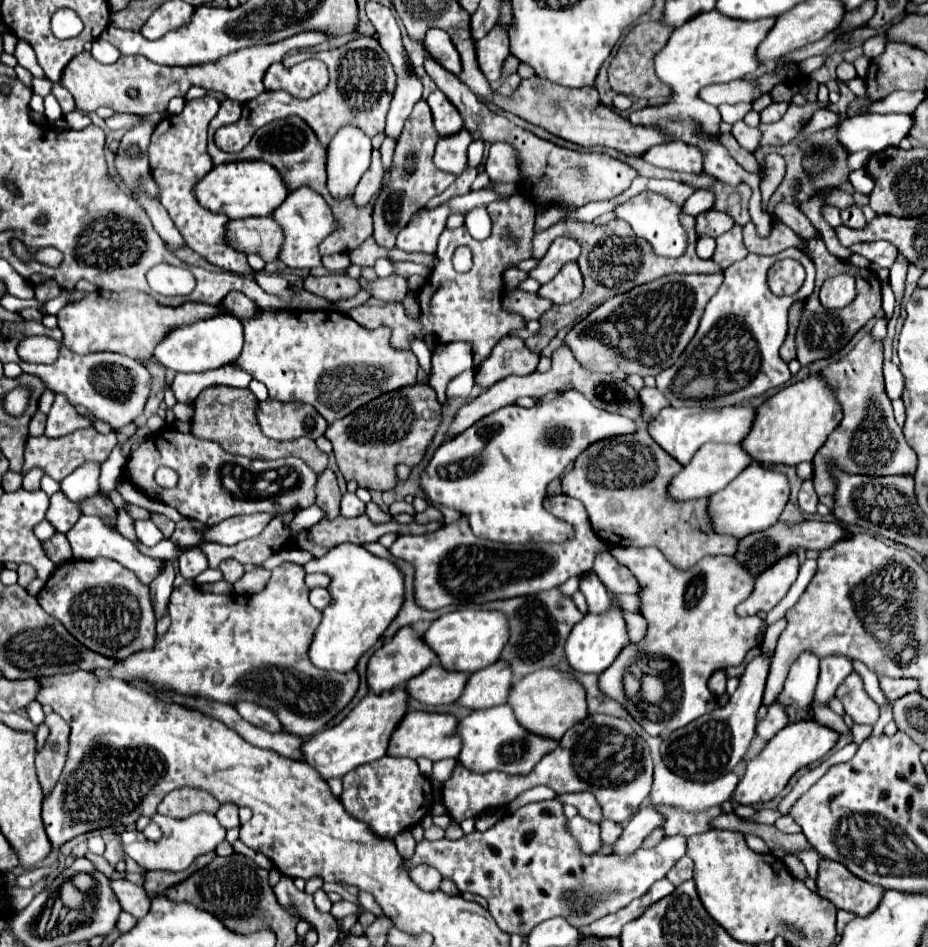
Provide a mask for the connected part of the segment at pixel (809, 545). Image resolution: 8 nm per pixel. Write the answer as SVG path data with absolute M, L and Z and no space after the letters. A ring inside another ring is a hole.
M807 520L795 526L787 526L785 522L777 522L771 528L757 532L757 534L749 534L739 542L737 554L735 558L739 560L739 564L751 568L753 572L761 574L765 568L769 568L773 562L777 562L781 556L785 556L787 552L795 552L797 548L807 548L807 550L827 550L833 544L837 544L839 540L847 540L849 534L847 530L839 524L839 522L823 522L823 520Z

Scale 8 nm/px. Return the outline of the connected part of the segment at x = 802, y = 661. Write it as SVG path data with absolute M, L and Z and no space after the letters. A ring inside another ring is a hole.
M811 650L801 652L801 656L789 670L783 692L777 698L779 702L789 706L789 722L797 722L795 712L799 708L809 708L809 704L813 702L817 676L819 676L819 656L815 656Z

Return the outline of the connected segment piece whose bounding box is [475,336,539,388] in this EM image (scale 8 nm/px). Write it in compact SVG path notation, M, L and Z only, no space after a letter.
M507 336L495 344L491 356L483 360L479 368L475 368L475 384L481 388L491 388L491 384L511 376L511 374L531 374L535 372L539 356L533 354L525 342L517 336Z

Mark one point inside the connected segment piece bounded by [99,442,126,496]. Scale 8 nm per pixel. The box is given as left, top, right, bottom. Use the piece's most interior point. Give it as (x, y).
(113, 467)

